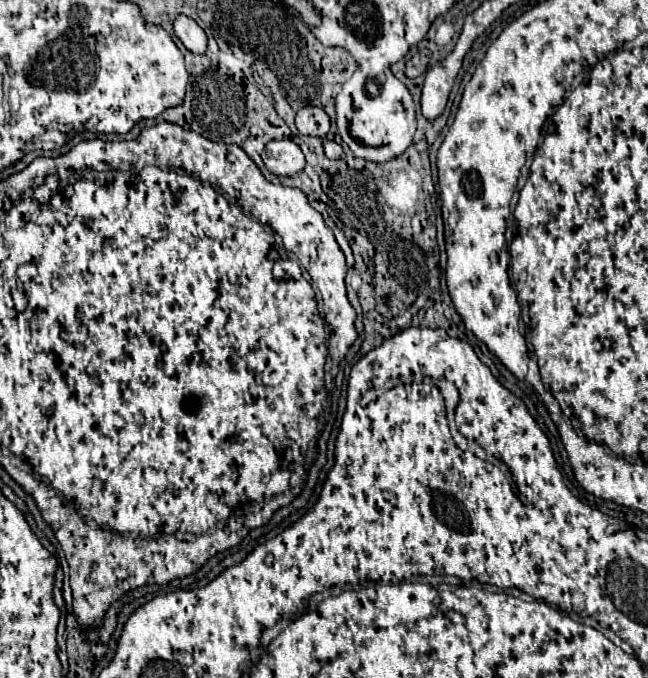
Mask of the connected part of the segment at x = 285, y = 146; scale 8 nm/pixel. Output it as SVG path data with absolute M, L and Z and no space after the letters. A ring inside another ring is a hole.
M281 139L281 141L271 141L263 153L263 163L265 167L279 175L279 177L291 177L297 171L301 171L305 167L305 157L303 151L299 149L299 145L295 145L289 139Z

